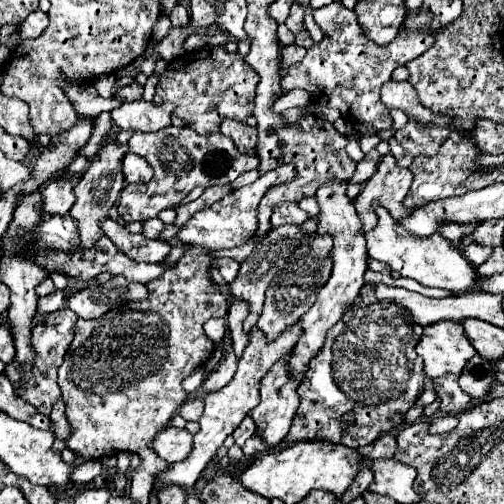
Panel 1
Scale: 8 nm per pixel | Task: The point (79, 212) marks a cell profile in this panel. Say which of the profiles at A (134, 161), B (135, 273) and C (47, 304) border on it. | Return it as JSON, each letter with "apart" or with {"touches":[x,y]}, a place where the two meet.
{"A":{"touches":[121,167]},"B":{"touches":[78,235]},"C":"apart"}

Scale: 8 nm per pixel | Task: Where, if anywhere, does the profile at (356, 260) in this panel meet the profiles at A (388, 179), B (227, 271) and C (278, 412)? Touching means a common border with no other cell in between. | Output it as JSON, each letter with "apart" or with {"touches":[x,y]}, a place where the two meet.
{"A":{"touches":[358,217]},"B":"apart","C":{"touches":[288,373]}}

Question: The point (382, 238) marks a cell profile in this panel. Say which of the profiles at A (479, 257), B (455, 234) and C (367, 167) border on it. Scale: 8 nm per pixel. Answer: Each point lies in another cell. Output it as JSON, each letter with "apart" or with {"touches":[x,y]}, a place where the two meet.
{"A":{"touches":[468,260]},"B":{"touches":[448,239]},"C":"apart"}

